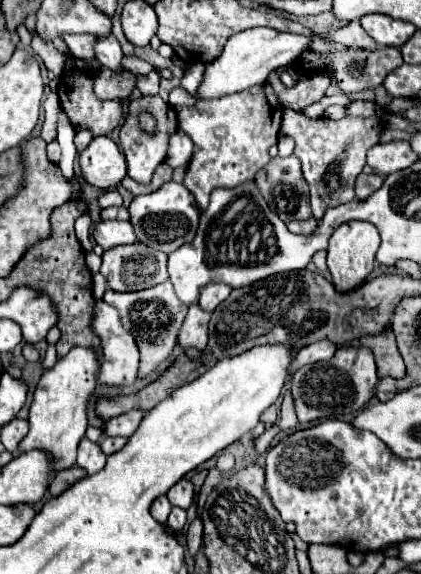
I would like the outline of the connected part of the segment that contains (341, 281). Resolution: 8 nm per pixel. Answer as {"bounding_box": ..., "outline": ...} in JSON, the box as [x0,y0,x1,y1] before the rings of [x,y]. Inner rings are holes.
{"bounding_box":[328,221,380,291],"outline":[[[366,221],[342,223],[330,237],[330,245],[328,245],[328,269],[332,273],[334,287],[338,291],[350,291],[358,287],[372,271],[378,247],[380,247],[380,235],[372,223]]]}

